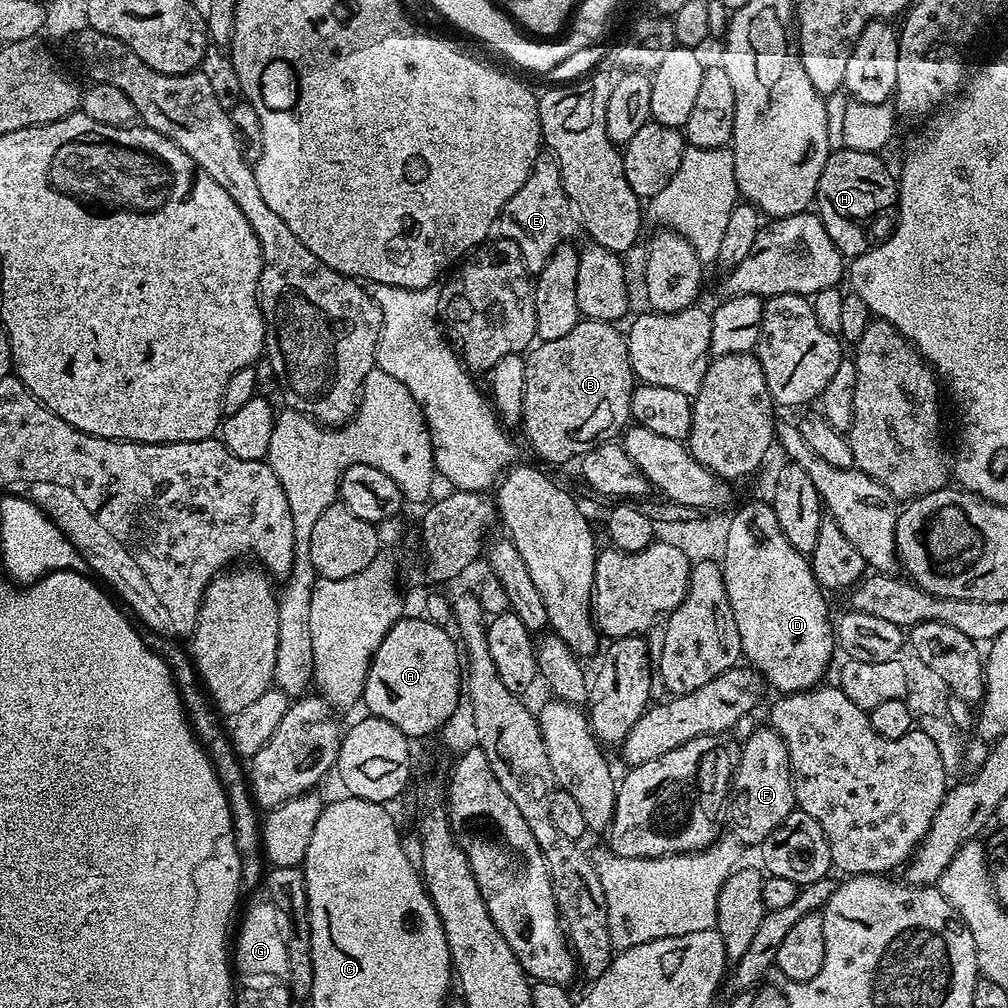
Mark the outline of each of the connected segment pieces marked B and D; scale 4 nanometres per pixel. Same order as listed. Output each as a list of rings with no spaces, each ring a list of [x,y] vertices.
[[[580,319],[563,338],[540,340],[527,353],[526,386],[522,429],[528,444],[548,464],[575,461],[600,444],[615,441],[629,427],[632,391],[638,386],[628,357],[628,342],[623,331],[606,320]]]
[[[771,503],[748,504],[731,513],[722,567],[726,598],[734,614],[734,626],[738,626],[743,659],[764,677],[769,689],[777,688],[777,693],[806,692],[817,687],[832,660],[832,648],[834,652],[837,647],[834,616],[828,613],[829,597],[814,578],[809,557],[790,546]]]

